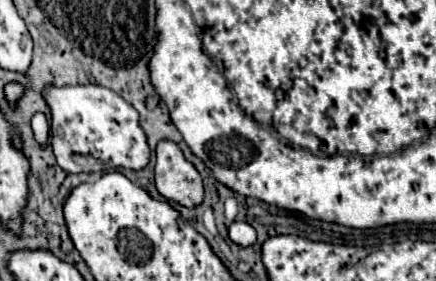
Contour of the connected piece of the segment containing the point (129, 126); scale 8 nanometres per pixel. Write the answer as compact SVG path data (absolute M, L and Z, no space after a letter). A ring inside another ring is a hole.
M47 85L43 87L45 103L51 109L51 145L59 167L67 173L91 173L111 169L141 171L151 159L147 135L139 125L139 111L101 85Z

